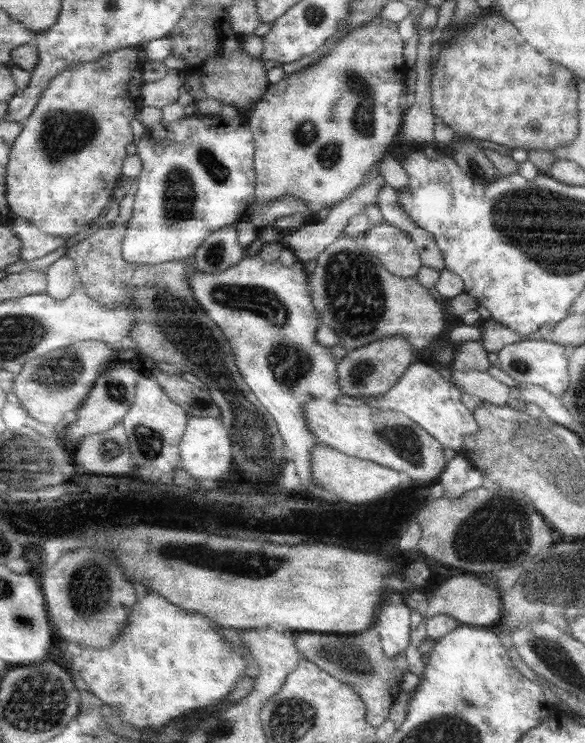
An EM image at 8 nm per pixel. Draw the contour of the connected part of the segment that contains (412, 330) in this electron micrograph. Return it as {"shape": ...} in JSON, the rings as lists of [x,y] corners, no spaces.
{"shape":[[[348,236],[334,241],[317,256],[316,267],[309,274],[308,286],[310,286],[312,304],[318,310],[317,322],[330,326],[340,338],[339,345],[348,351],[370,342],[384,340],[388,336],[402,336],[411,342],[410,348],[418,355],[444,339],[442,335],[446,332],[444,312],[440,302],[428,293],[428,289],[420,286],[414,277],[404,278],[388,272],[374,253],[358,240]]]}

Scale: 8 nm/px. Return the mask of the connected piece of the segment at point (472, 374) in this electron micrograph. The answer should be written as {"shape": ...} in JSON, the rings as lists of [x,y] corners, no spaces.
{"shape":[[[451,368],[450,375],[454,377],[456,387],[461,392],[474,394],[482,401],[486,401],[498,406],[506,405],[510,398],[510,388],[492,377],[488,371],[470,370],[470,372],[460,372]]]}

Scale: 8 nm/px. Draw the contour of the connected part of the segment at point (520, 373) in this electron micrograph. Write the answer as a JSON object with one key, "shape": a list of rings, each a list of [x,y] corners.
{"shape":[[[523,338],[514,344],[504,346],[497,352],[500,360],[499,367],[509,374],[516,382],[522,384],[534,384],[545,388],[550,394],[561,397],[568,388],[568,362],[564,356],[564,347],[549,340],[528,340]]]}

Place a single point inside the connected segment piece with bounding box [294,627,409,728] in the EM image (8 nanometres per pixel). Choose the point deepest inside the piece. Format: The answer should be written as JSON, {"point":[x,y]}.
{"point":[376,679]}

